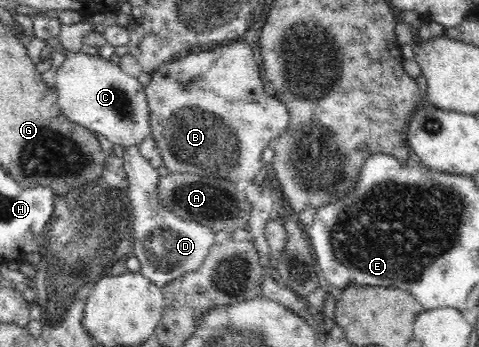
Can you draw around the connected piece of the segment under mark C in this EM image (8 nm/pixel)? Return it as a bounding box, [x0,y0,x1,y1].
[54,49,152,147]

